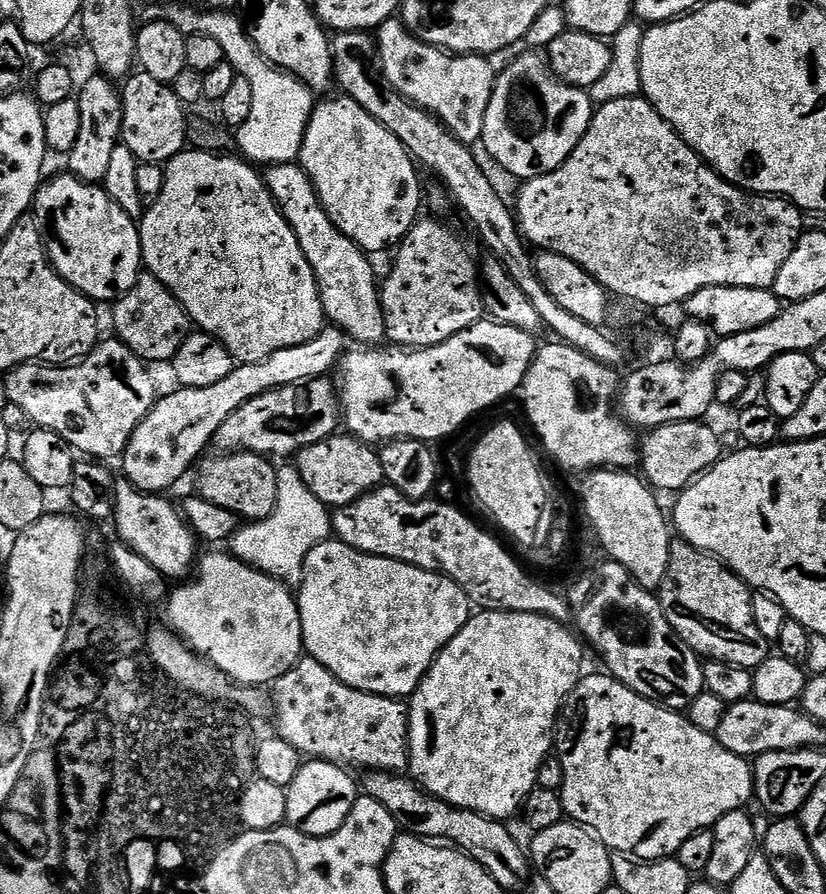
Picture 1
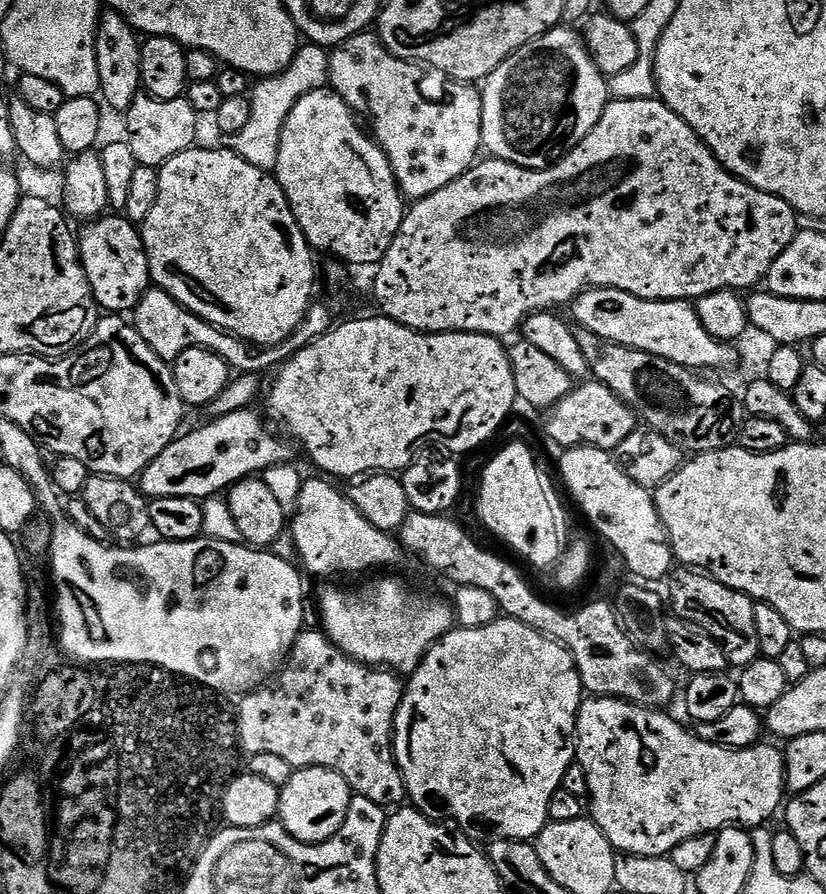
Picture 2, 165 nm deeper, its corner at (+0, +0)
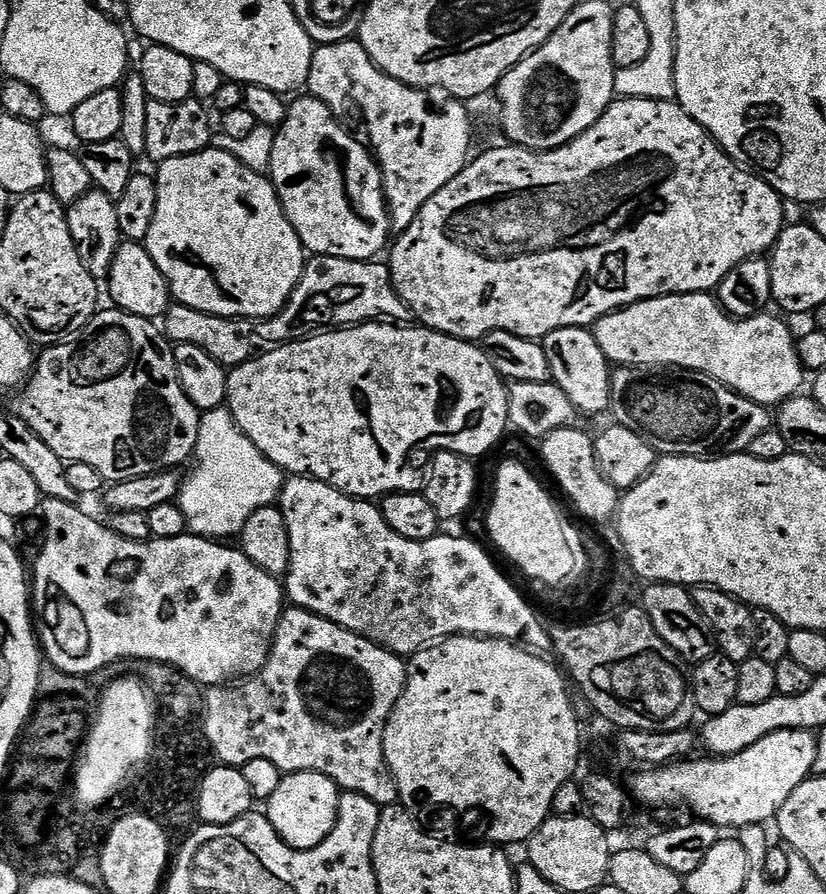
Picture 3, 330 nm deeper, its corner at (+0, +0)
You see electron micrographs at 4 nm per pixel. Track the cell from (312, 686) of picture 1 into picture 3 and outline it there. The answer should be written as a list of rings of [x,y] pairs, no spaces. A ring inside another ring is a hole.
[[[295,606],[285,607],[284,613],[280,616],[276,638],[272,643],[272,653],[268,656],[266,666],[257,672],[255,676],[249,676],[231,686],[212,686],[207,689],[204,697],[204,715],[202,717],[202,727],[204,738],[208,741],[208,746],[213,757],[216,756],[221,765],[243,769],[246,762],[254,762],[254,758],[266,758],[266,762],[274,762],[281,772],[317,772],[326,774],[335,782],[337,788],[344,792],[357,792],[366,798],[370,798],[381,806],[392,806],[399,801],[400,792],[396,789],[396,783],[392,777],[392,771],[388,769],[386,754],[384,753],[384,731],[386,722],[398,702],[398,698],[404,693],[404,687],[408,681],[408,670],[405,661],[396,656],[393,652],[387,652],[382,646],[370,642],[364,636],[354,634],[326,618],[316,616],[313,612],[307,612],[305,608]]]

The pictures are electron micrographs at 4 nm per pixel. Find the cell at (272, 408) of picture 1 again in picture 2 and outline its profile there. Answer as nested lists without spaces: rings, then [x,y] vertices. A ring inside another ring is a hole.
[[[241,410],[225,416],[209,419],[209,424],[196,428],[193,432],[185,431],[150,462],[138,477],[138,488],[145,497],[190,498],[201,502],[215,492],[227,493],[233,484],[262,474],[265,469],[275,464],[292,464],[291,439],[279,440],[264,425],[256,410]]]

